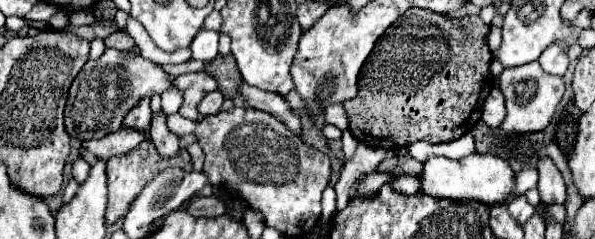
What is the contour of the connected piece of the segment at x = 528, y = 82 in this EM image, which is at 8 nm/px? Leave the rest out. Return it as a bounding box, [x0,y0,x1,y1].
[498,61,564,135]

